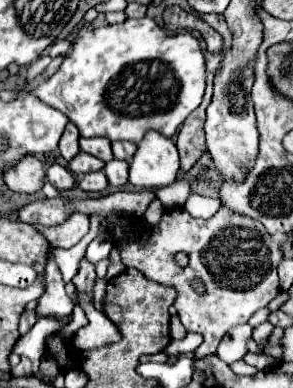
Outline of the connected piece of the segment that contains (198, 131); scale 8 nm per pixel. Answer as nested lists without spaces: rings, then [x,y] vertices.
[[[203,48],[203,54],[207,58],[207,90],[205,90],[201,106],[189,114],[189,118],[183,122],[179,136],[177,136],[181,172],[189,172],[193,168],[193,164],[203,156],[203,152],[207,152],[203,122],[205,122],[205,110],[207,110],[207,106],[211,102],[211,94],[213,94],[213,74],[221,62],[221,54],[213,54],[207,48]]]

